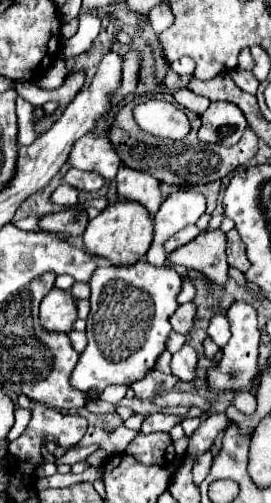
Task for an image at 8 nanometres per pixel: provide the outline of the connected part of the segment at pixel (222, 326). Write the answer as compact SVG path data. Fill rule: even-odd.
M214 315L212 319L210 319L210 325L208 325L208 337L218 345L218 347L224 347L226 343L228 343L228 337L230 337L230 333L228 333L228 319L226 319L226 315Z

